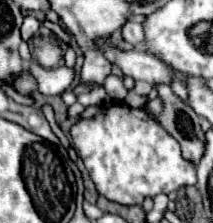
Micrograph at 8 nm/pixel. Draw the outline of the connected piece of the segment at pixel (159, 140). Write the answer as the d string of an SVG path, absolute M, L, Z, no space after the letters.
M120 104L102 106L90 120L78 120L70 128L72 148L82 158L96 190L118 204L142 204L146 196L170 194L180 186L196 184L196 168L182 156L182 148L146 110L118 110Z

